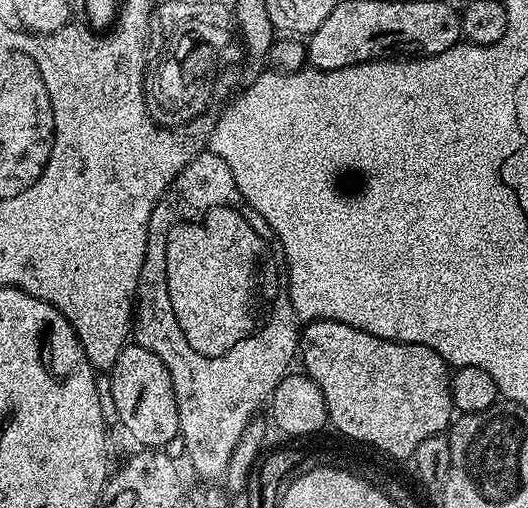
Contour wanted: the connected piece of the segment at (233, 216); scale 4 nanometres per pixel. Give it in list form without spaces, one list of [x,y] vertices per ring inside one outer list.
[[[210,149],[204,150],[202,155],[193,160],[189,165],[185,165],[185,169],[181,169],[181,173],[172,186],[167,188],[167,191],[163,194],[163,198],[155,212],[151,215],[149,221],[149,233],[147,234],[147,252],[145,253],[145,261],[143,262],[143,268],[141,269],[141,277],[139,278],[139,289],[137,292],[137,302],[133,308],[133,339],[138,346],[149,349],[149,353],[157,353],[157,357],[161,357],[161,361],[165,365],[165,369],[169,369],[169,377],[173,381],[173,393],[175,394],[175,400],[177,401],[177,417],[179,418],[179,439],[183,447],[187,450],[187,459],[191,462],[191,467],[200,475],[203,479],[215,479],[211,481],[222,480],[227,473],[227,466],[230,463],[230,458],[233,456],[233,449],[236,448],[238,441],[241,439],[241,435],[245,433],[248,427],[251,426],[252,419],[256,418],[260,414],[259,410],[264,410],[265,404],[270,400],[271,394],[277,389],[277,385],[283,378],[289,374],[292,370],[291,362],[296,362],[297,348],[299,340],[301,338],[301,323],[295,314],[293,309],[293,301],[291,296],[287,293],[287,258],[283,256],[283,246],[281,241],[275,238],[271,233],[271,226],[267,224],[261,217],[261,213],[257,213],[254,209],[245,202],[241,197],[241,193],[237,189],[237,181],[233,181],[233,177],[229,173],[229,165],[225,165],[225,161],[221,157],[217,157],[212,153]]]

